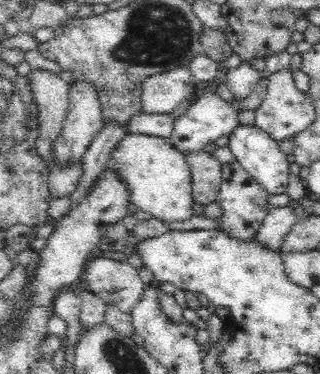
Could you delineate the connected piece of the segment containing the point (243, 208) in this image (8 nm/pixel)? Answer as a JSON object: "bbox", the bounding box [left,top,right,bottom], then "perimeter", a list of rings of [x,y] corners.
{"bbox":[216,160,275,241],"perimeter":[[[236,160],[222,165],[221,188],[216,200],[222,209],[222,216],[218,219],[218,229],[228,237],[238,241],[252,241],[260,231],[260,226],[273,202],[275,201],[264,191],[264,188],[246,174]]]}

